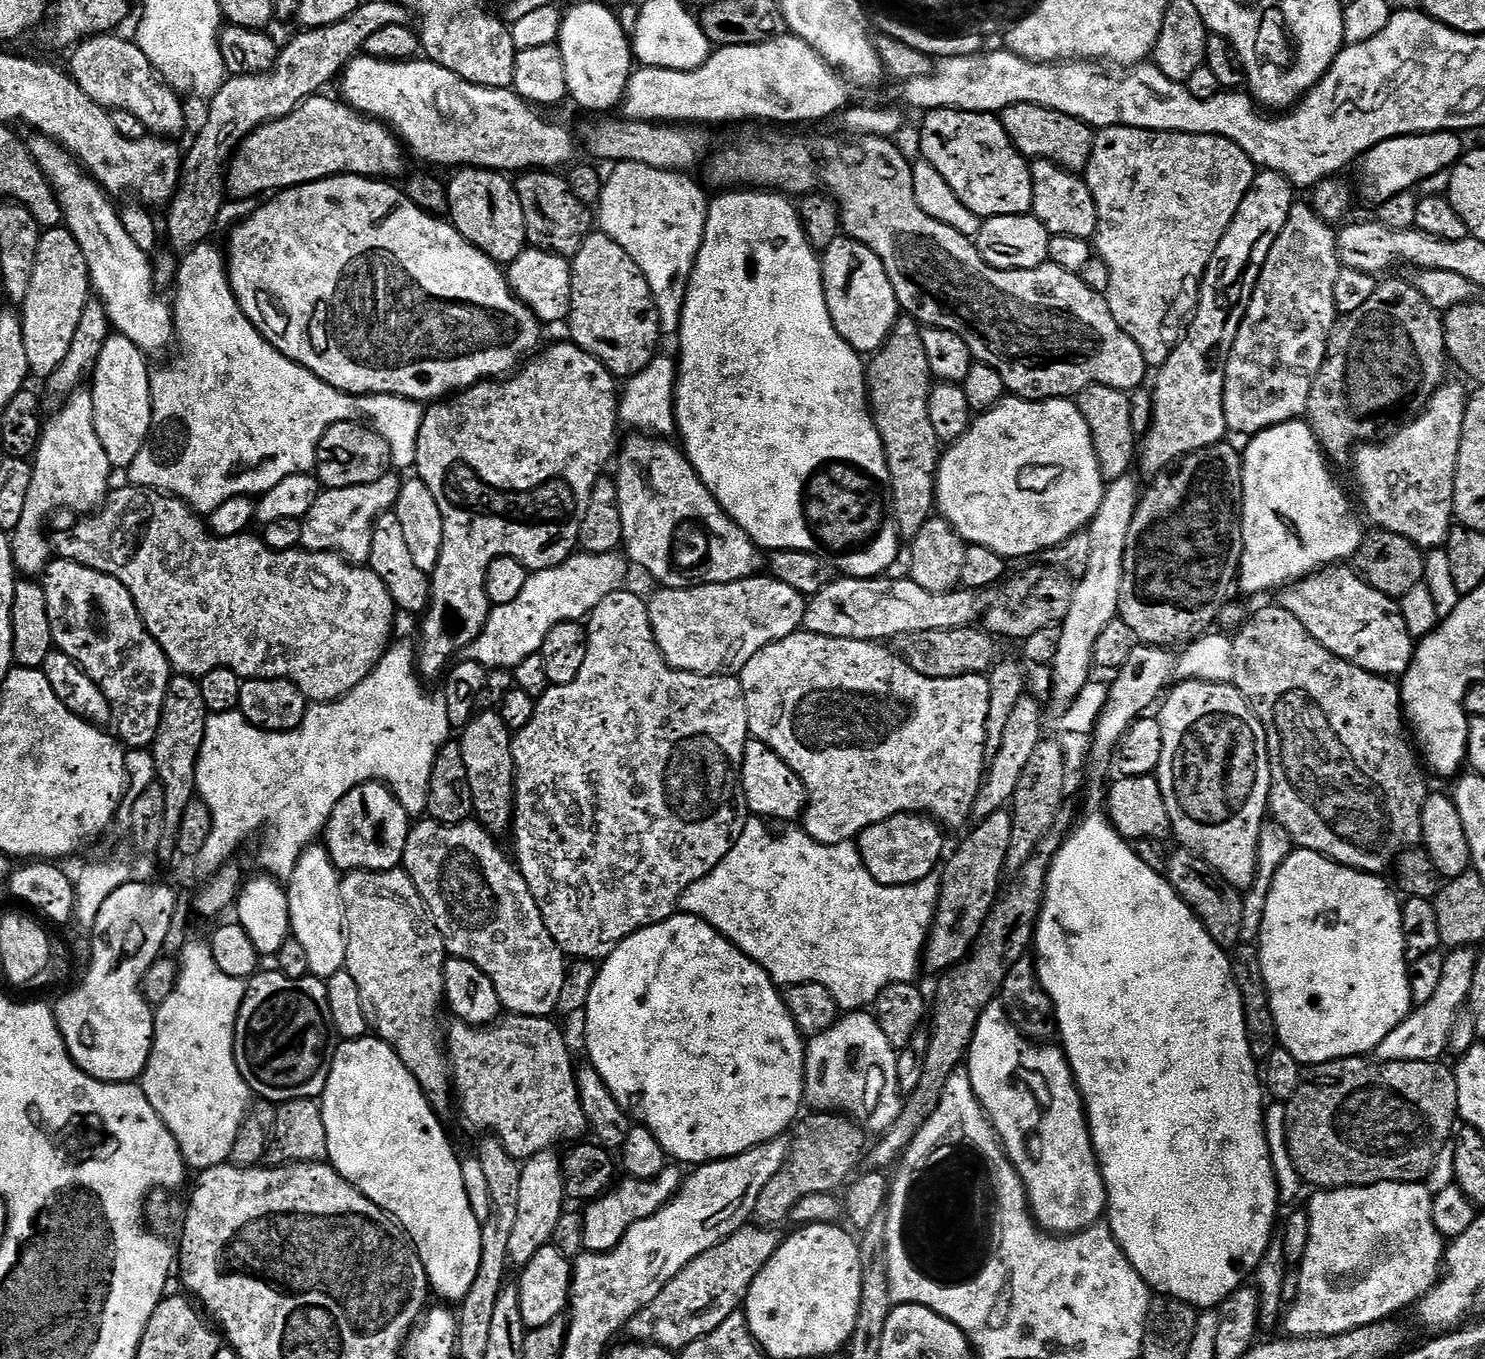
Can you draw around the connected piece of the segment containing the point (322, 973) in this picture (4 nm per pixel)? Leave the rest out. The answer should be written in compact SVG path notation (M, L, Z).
M307 847L297 859L296 864L289 871L290 880L286 885L287 904L289 910L290 931L293 941L300 946L309 970L320 980L327 980L334 973L343 969L345 962L347 936L342 924L342 915L339 907L339 884L341 873L332 865L331 857L323 847Z

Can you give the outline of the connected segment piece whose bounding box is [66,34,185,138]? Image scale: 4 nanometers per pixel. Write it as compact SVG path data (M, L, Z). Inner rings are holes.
M120 34L91 37L71 53L72 61L66 68L74 84L103 109L117 108L120 112L129 112L134 119L141 120L152 131L149 133L157 137L168 138L172 136L171 132L179 133L185 127L181 99L172 88L157 79L152 65L131 39L123 40L116 35Z

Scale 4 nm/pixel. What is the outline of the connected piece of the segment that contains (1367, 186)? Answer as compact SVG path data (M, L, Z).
M1426 132L1399 136L1376 144L1353 163L1355 182L1352 182L1352 186L1357 199L1370 206L1411 191L1424 178L1449 169L1460 159L1464 152L1460 140L1461 137L1452 132Z

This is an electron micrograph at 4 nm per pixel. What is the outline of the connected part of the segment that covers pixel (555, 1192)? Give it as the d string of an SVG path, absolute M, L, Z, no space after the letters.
M532 1157L521 1167L520 1181L516 1188L517 1218L513 1222L513 1232L509 1238L508 1260L513 1265L516 1263L525 1266L541 1247L553 1239L551 1236L560 1224L560 1215L564 1212L564 1204L566 1205L561 1161L556 1159L552 1164L548 1164L548 1160Z

